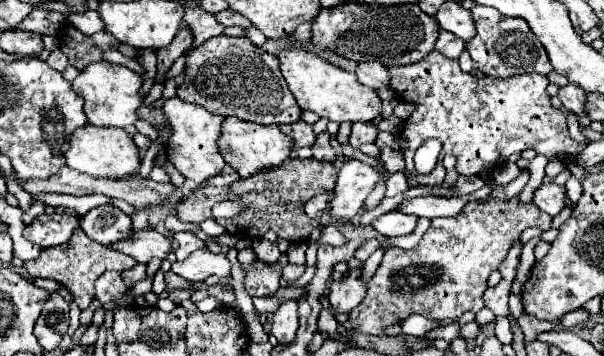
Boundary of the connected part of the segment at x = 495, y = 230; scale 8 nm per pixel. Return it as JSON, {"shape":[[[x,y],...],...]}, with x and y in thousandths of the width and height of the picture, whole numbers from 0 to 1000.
{"shape":[[[858,553],[851,559],[808,559],[808,565],[775,565],[768,587],[755,610],[719,615],[712,643],[702,654],[699,677],[689,699],[659,699],[642,694],[639,716],[623,756],[623,772],[609,789],[609,823],[596,862],[576,879],[576,902],[583,907],[583,930],[613,935],[613,941],[636,941],[636,924],[656,907],[666,907],[682,879],[712,890],[712,896],[758,896],[772,874],[795,874],[801,862],[798,829],[805,817],[808,772],[825,756],[825,744],[838,728],[841,699],[861,666],[871,638],[894,638],[911,643],[914,610],[891,593],[891,581],[864,576]]]}

